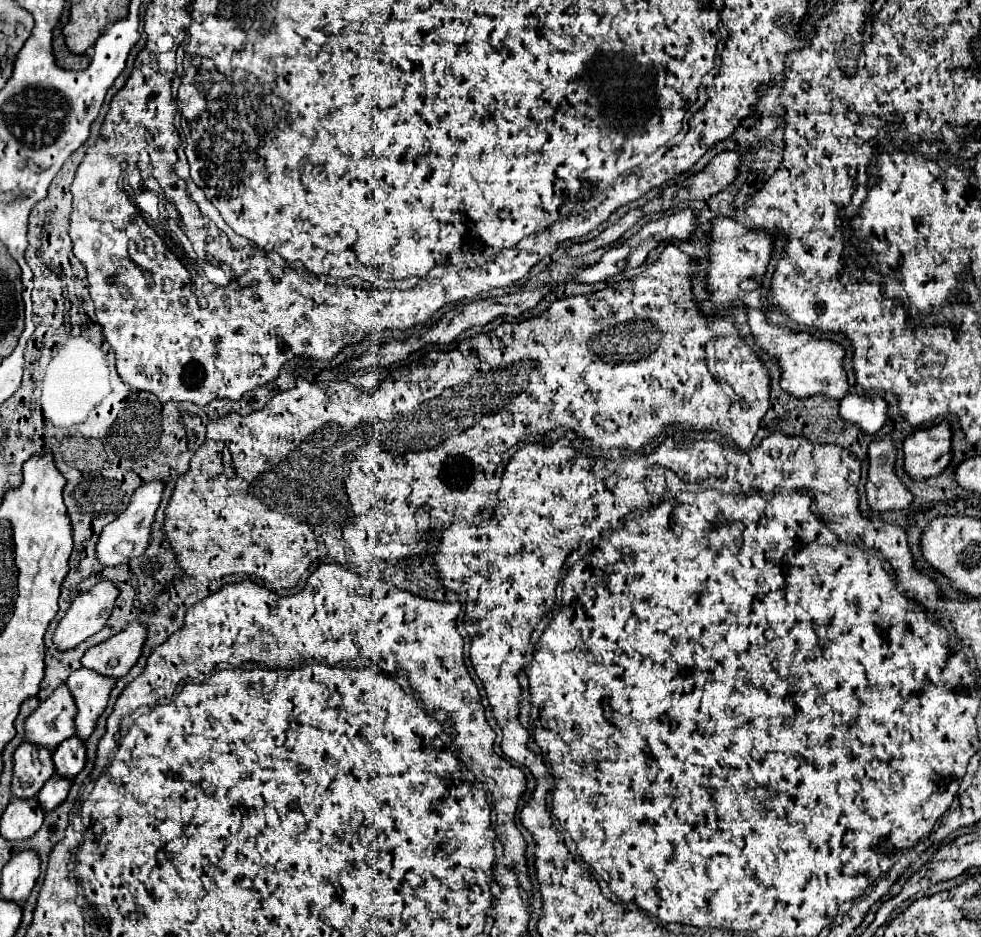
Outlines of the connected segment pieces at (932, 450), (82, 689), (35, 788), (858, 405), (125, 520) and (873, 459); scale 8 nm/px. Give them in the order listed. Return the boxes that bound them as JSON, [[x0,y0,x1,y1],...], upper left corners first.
[[903,421,953,479],[65,667,117,739],[13,741,55,799],[841,395,887,435],[97,481,165,567],[865,437,913,511]]

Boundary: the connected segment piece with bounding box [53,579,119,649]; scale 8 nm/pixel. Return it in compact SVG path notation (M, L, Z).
M101 579L91 591L77 597L65 617L59 621L59 627L53 635L55 645L59 649L73 649L87 637L99 633L111 617L115 599L119 595L117 591L119 589L113 581Z

